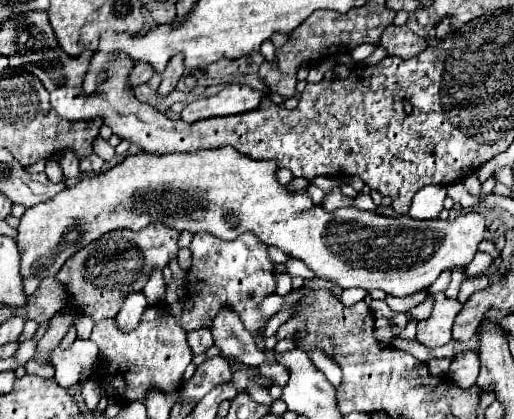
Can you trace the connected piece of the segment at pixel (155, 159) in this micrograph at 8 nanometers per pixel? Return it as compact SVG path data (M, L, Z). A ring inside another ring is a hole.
M221 146L221 148L213 148L213 150L197 150L197 152L191 152L191 154L149 154L149 152L139 152L139 154L129 154L123 162L119 162L117 166L113 166L111 170L107 172L101 172L101 174L95 174L95 176L87 176L83 180L79 180L75 186L71 188L65 188L63 192L59 192L55 198L51 198L49 202L43 202L43 204L37 204L37 206L31 206L25 210L25 214L21 216L19 220L19 228L17 228L17 246L19 246L19 252L21 252L21 270L23 270L23 276L25 278L47 278L47 276L55 276L59 272L59 268L83 246L87 246L89 242L93 242L95 238L111 232L111 230L117 230L117 228L129 228L129 230L141 230L143 226L147 224L153 224L153 222L163 222L165 226L171 226L175 230L189 230L193 234L197 234L199 230L203 232L209 232L221 240L235 240L237 236L245 234L245 232L253 232L261 242L265 242L267 246L277 246L281 248L283 252L291 254L293 258L299 258L303 260L313 272L317 278L325 278L325 280L331 280L333 284L341 286L341 288L365 288L365 290L375 290L375 288L381 288L385 290L387 294L393 294L393 296L409 296L417 290L425 290L429 284L433 284L437 280L437 276L443 272L443 270L453 270L453 268L463 268L467 266L475 252L477 252L477 244L483 240L483 232L485 232L485 218L473 210L465 216L457 216L457 218L449 218L449 220L415 220L411 216L399 216L399 218L387 218L387 216L379 216L375 212L363 212L363 210L357 210L353 206L349 208L337 208L335 212L327 212L323 210L321 206L313 204L311 196L307 192L295 192L291 194L283 184L277 182L277 162L259 162L259 160L251 160L249 156L243 156L239 154L235 148L231 146Z

